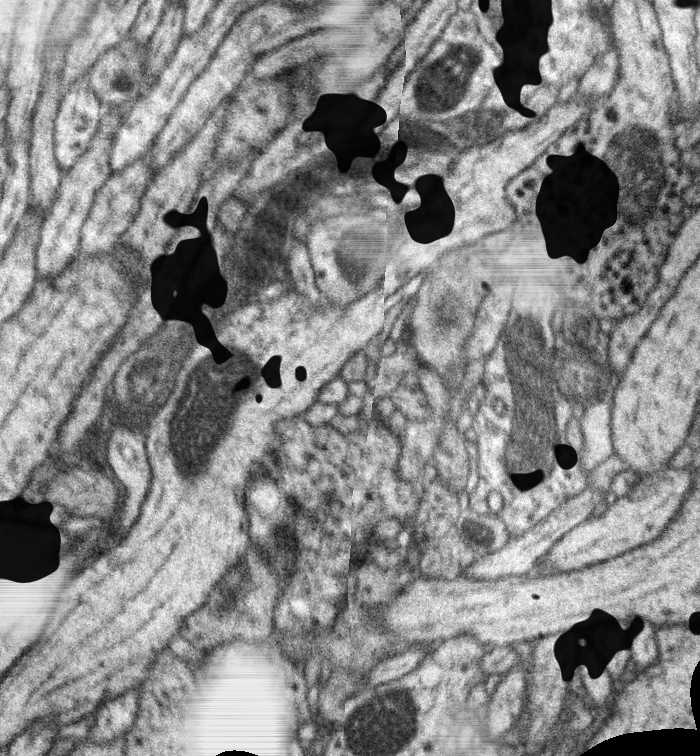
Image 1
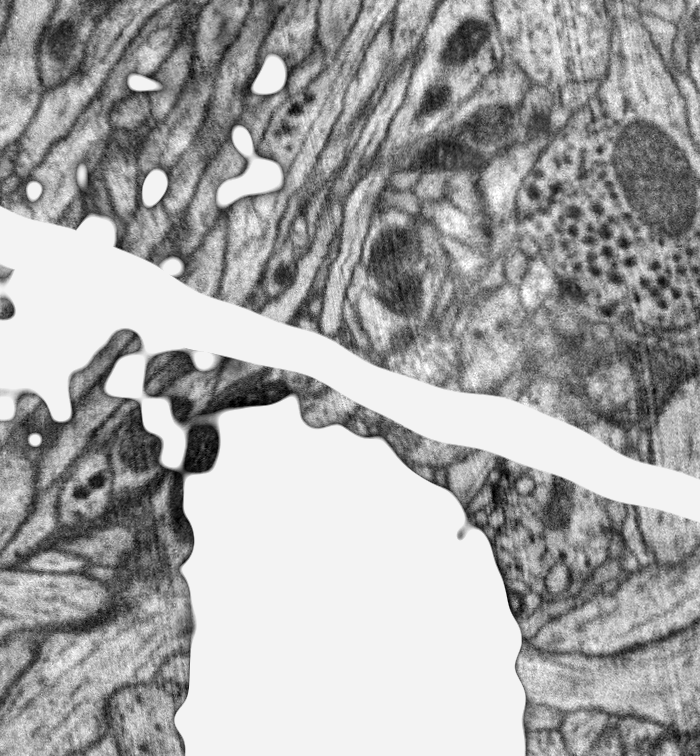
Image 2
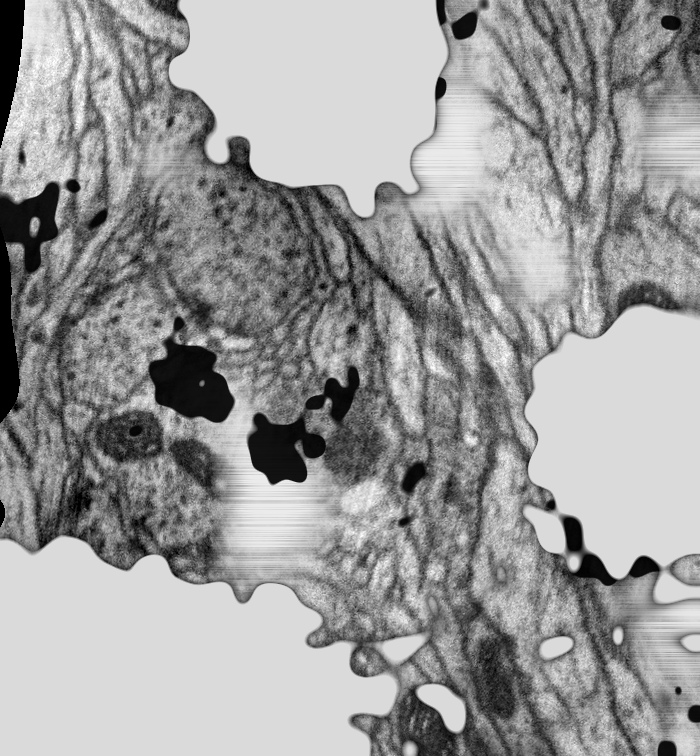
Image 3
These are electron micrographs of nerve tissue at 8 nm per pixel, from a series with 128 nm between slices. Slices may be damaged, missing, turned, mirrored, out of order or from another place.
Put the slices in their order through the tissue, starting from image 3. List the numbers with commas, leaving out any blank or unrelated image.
3, 1, 2

